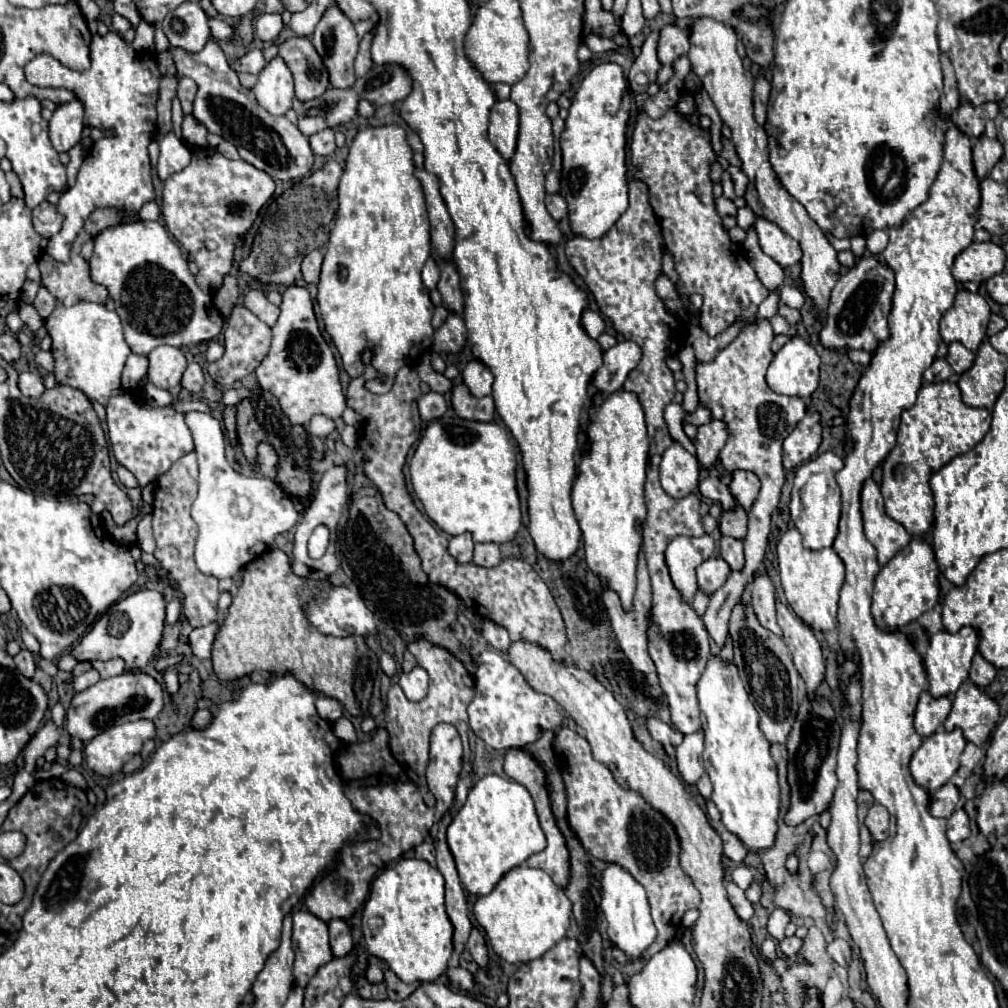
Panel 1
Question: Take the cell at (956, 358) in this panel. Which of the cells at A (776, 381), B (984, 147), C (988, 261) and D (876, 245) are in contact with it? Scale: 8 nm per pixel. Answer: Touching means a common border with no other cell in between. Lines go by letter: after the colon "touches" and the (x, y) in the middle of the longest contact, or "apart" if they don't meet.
A: apart
B: apart
C: apart
D: apart

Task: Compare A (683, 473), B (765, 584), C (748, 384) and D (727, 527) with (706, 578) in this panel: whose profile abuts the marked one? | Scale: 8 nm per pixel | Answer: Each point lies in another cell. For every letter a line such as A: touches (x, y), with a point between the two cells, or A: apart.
A: apart
B: apart
C: touches (722, 585)
D: apart

